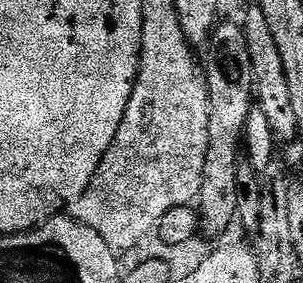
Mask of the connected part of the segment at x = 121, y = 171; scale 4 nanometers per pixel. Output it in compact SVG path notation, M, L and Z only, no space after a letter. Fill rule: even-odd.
M161 29L157 34L152 34L150 37L142 37L138 79L126 107L124 118L120 122L120 130L116 134L112 146L102 155L102 161L98 164L96 174L84 190L82 197L69 205L69 215L80 221L84 226L96 230L96 234L100 234L100 238L104 238L104 242L108 242L108 246L115 254L132 251L149 232L153 233L157 229L158 223L164 214L168 213L168 210L172 210L173 207L193 205L199 199L202 190L202 175L204 174L204 158L208 154L208 142L210 141L210 85L203 65L200 63L199 57L198 60L194 57L193 51L195 52L195 49L191 46L183 31L177 33L170 29Z

